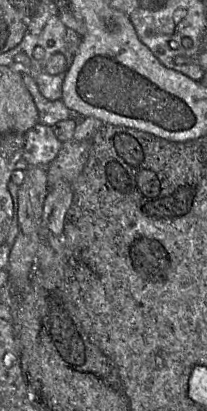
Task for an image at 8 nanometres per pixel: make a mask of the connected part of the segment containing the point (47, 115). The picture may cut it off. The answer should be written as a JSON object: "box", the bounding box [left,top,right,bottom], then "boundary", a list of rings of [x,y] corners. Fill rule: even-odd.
{"box":[23,74,73,127],"boundary":[[[24,74],[23,81],[33,97],[38,110],[40,123],[53,127],[58,122],[73,117],[73,111],[71,111],[62,100],[48,100],[45,98],[40,93],[30,75]]]}

